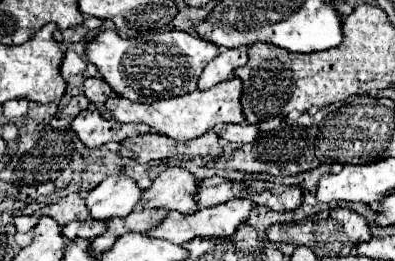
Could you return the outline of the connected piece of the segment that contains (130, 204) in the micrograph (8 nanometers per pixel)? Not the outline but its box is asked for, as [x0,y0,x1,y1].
[85,177,141,221]

